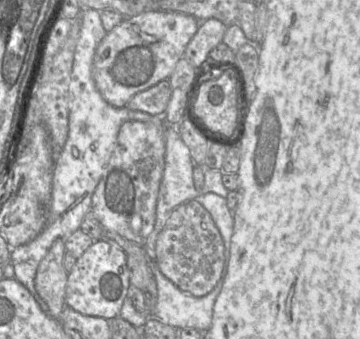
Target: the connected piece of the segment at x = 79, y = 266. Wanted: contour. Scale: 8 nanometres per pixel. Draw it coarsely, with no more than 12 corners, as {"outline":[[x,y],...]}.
{"outline":[[97,240],[69,273],[65,303],[83,315],[119,316],[127,254]]}

